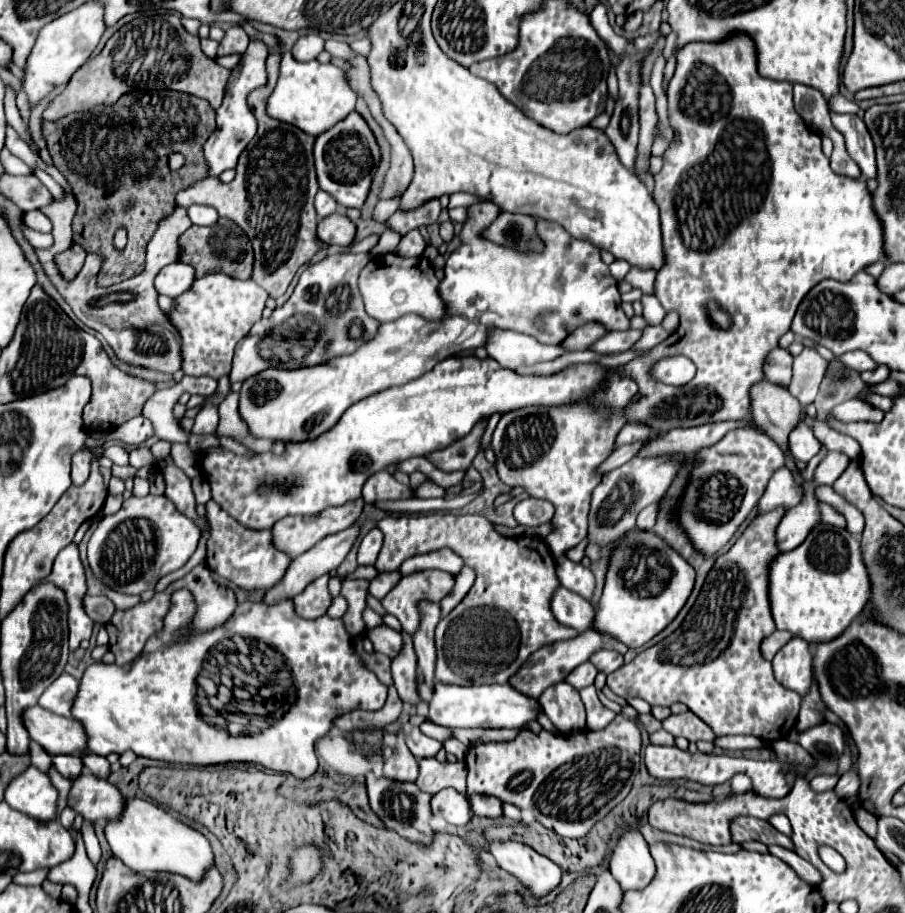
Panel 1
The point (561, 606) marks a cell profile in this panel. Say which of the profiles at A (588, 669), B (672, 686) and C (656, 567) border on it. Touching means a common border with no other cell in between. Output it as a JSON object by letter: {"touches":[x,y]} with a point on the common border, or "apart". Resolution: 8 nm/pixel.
{"A":"apart","B":"apart","C":{"touches":[594,617]}}

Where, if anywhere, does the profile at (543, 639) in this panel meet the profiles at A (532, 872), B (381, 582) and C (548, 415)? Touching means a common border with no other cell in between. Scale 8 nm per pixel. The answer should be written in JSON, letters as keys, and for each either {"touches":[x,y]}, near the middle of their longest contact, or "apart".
{"A":"apart","B":{"touches":[388,571]},"C":{"touches":[549,549]}}

